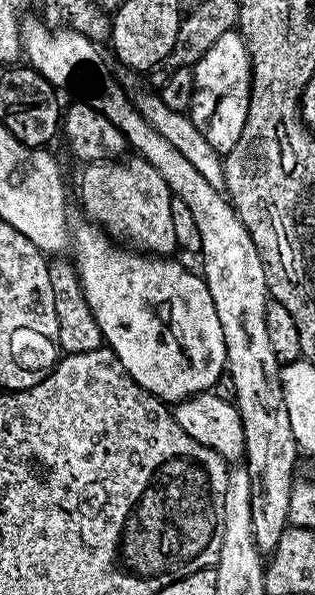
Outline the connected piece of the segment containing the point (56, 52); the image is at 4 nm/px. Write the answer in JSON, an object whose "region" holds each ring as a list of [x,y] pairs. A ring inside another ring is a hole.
{"region":[[[36,17],[23,18],[20,26],[20,39],[22,42],[22,53],[27,64],[42,74],[53,87],[60,85],[73,85],[79,96],[88,102],[94,111],[106,115],[114,127],[122,131],[125,142],[132,145],[139,156],[144,157],[166,179],[168,189],[172,192],[173,198],[186,207],[194,215],[194,223],[198,223],[198,235],[200,236],[200,253],[204,257],[204,269],[202,276],[208,285],[210,299],[214,299],[214,311],[218,311],[218,323],[222,323],[222,335],[226,343],[226,377],[232,380],[232,389],[236,392],[234,404],[240,412],[242,427],[244,428],[244,456],[243,460],[248,466],[250,475],[250,523],[254,523],[254,539],[261,554],[271,555],[282,538],[283,531],[290,522],[290,495],[294,484],[292,472],[296,469],[296,453],[298,446],[295,441],[294,432],[290,427],[290,417],[286,411],[286,402],[283,398],[283,387],[280,382],[280,370],[282,368],[270,348],[270,339],[266,332],[266,307],[270,300],[268,284],[266,283],[266,271],[262,267],[262,255],[258,255],[258,247],[254,247],[254,239],[248,234],[248,229],[242,223],[242,219],[232,208],[228,199],[221,193],[221,190],[210,187],[202,175],[198,175],[197,169],[166,139],[166,135],[158,135],[150,123],[142,114],[136,111],[135,104],[130,97],[124,94],[124,89],[112,77],[104,77],[104,61],[100,58],[97,42],[91,41],[85,33],[71,27],[64,29],[47,29]]]}

